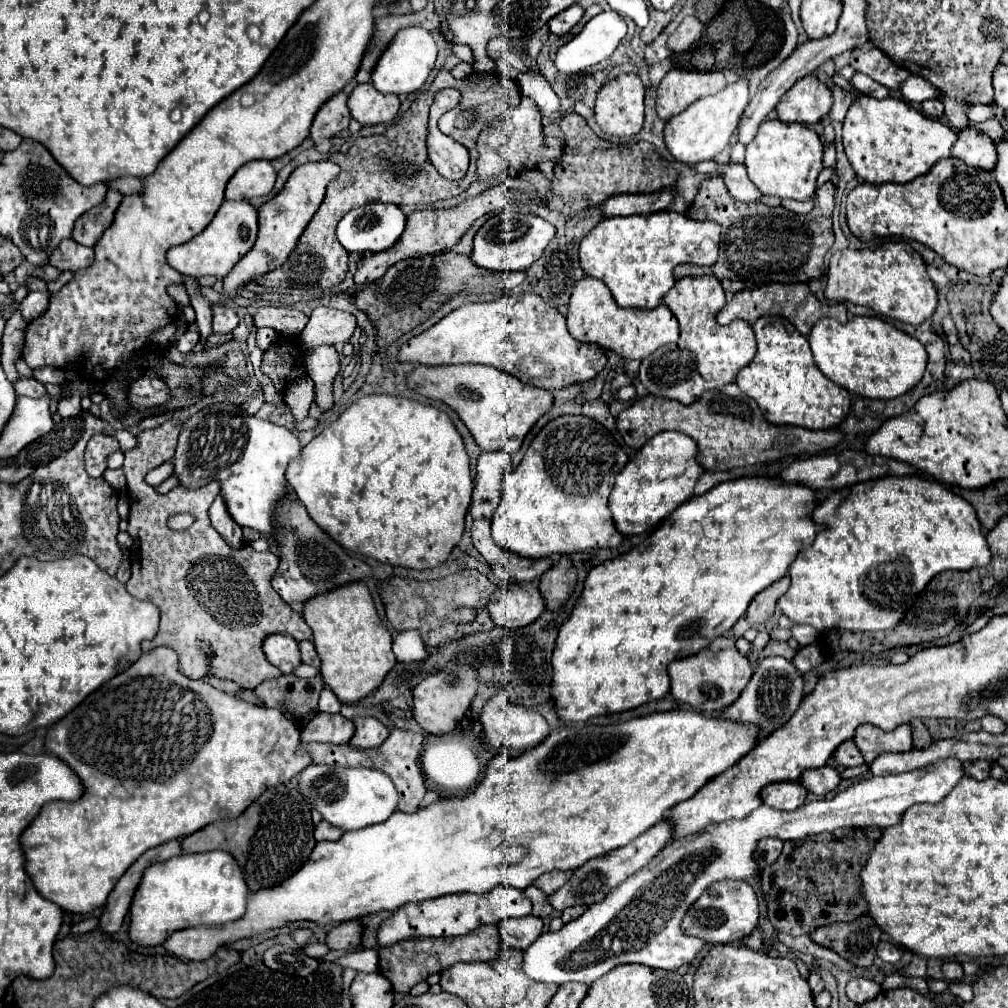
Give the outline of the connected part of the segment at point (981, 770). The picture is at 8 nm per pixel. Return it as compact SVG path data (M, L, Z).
M969 760L967 764L963 764L963 768L965 768L967 776L971 776L975 780L985 780L985 778L989 778L993 764L995 764L995 760Z

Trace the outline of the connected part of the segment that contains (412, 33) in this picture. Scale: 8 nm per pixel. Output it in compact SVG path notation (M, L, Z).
M417 26L405 28L403 32L397 34L391 48L387 48L387 52L383 52L383 56L379 58L379 64L375 66L371 82L381 94L397 94L397 96L413 94L427 82L435 66L435 60L437 60L437 46L433 36L427 30Z

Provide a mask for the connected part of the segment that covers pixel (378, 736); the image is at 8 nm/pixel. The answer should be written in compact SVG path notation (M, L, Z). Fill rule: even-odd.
M353 718L353 722L355 722L355 728L357 728L351 742L349 742L353 748L363 748L363 750L377 748L389 736L389 728L385 728L375 718Z

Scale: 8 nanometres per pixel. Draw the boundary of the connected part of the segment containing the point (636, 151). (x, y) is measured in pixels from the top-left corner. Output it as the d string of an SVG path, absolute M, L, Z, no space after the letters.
M567 114L561 120L565 138L563 160L555 166L551 188L545 196L549 210L563 214L581 212L585 208L601 206L601 202L615 194L653 194L663 188L673 188L677 170L673 170L649 142L619 146L599 138L579 114Z

